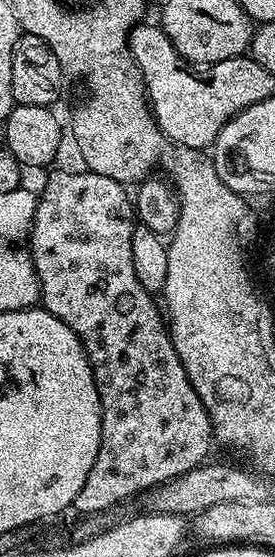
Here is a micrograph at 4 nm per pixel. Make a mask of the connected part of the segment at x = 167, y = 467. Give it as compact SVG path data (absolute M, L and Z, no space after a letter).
M86 168L80 169L80 171L80 174L55 174L48 180L47 187L43 191L41 189L38 191L39 203L37 204L37 212L33 216L29 245L31 259L35 265L37 280L39 281L42 309L49 311L53 316L57 316L57 320L69 324L69 328L73 328L73 332L79 337L85 348L91 371L95 377L95 387L101 396L101 404L103 405L101 448L97 452L97 460L93 462L93 468L89 470L89 476L85 478L81 492L77 492L77 500L74 504L74 509L80 510L83 516L91 516L87 514L99 514L102 510L111 510L114 506L121 505L126 498L131 498L134 494L141 493L142 490L154 491L164 483L181 477L182 474L200 465L208 457L206 454L210 452L211 446L213 447L213 435L205 404L201 404L201 396L197 396L197 392L177 356L168 323L165 321L156 299L143 287L141 280L137 280L137 272L133 272L133 240L131 237L137 225L137 215L128 187L117 180L109 180L109 176L97 176Z

